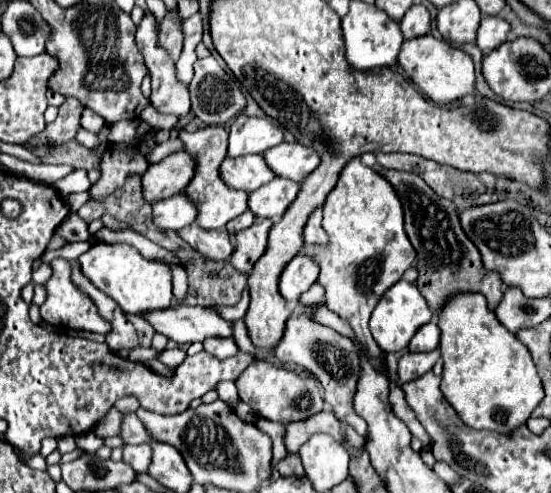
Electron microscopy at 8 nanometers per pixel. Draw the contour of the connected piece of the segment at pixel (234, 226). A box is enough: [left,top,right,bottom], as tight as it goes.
[225,211,255,235]

